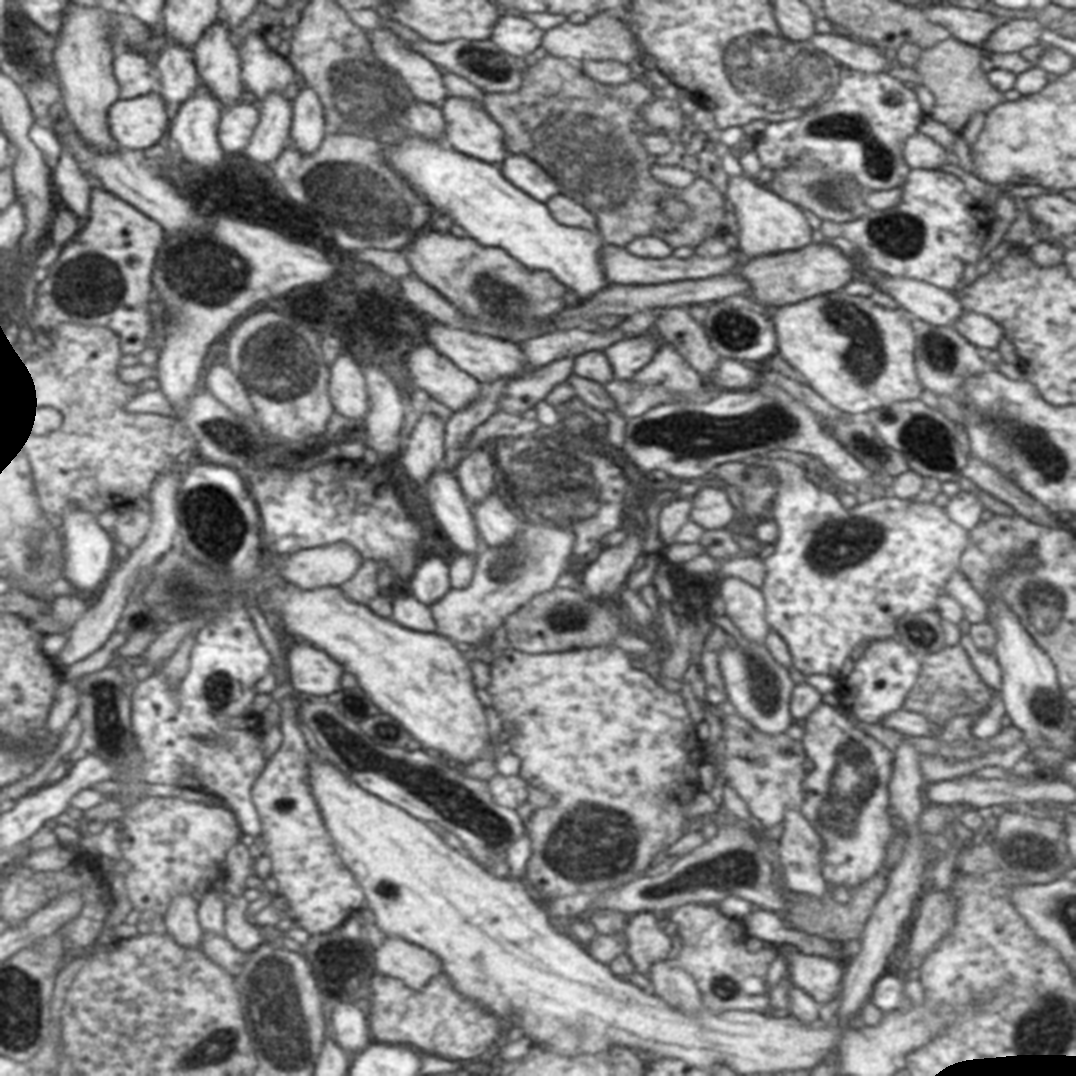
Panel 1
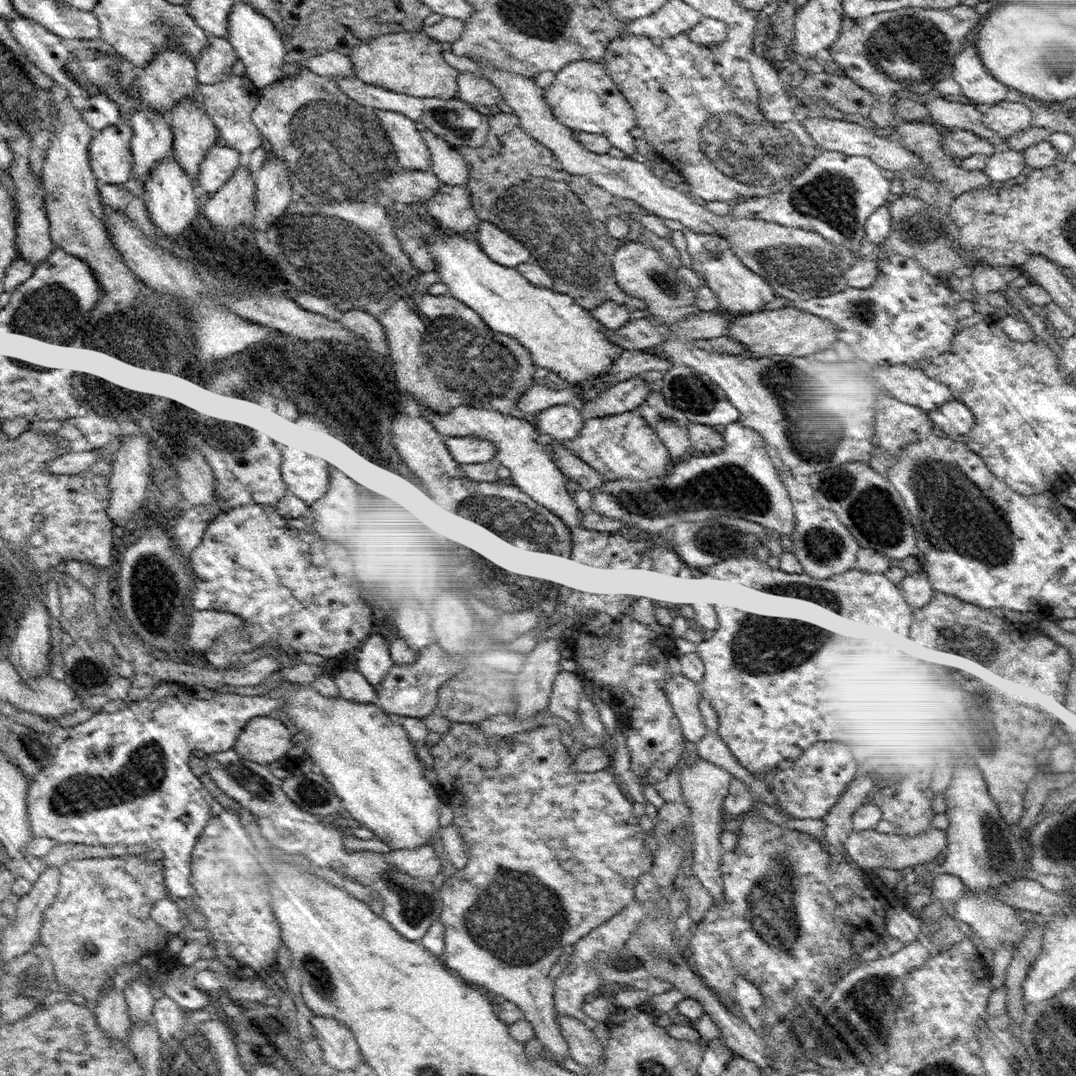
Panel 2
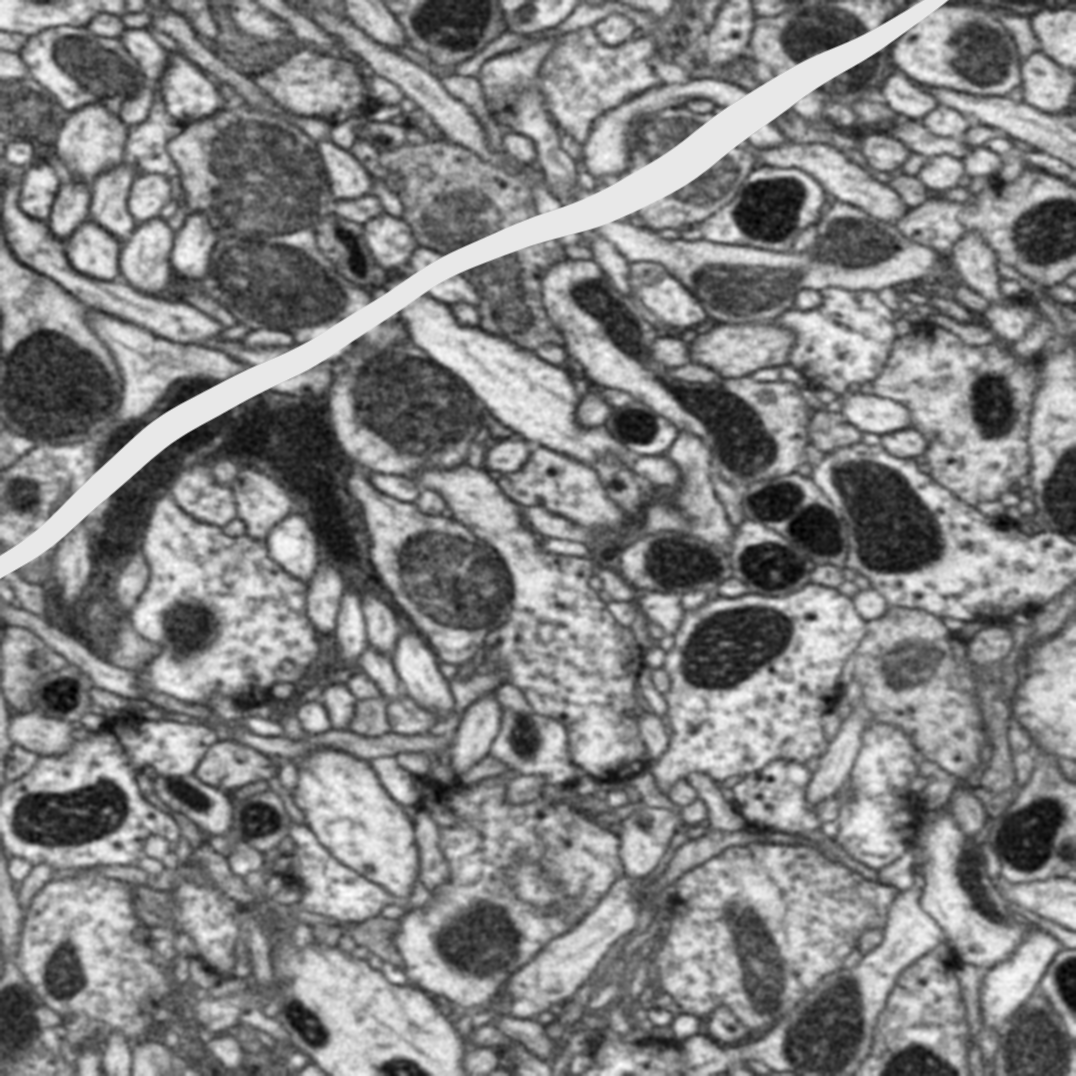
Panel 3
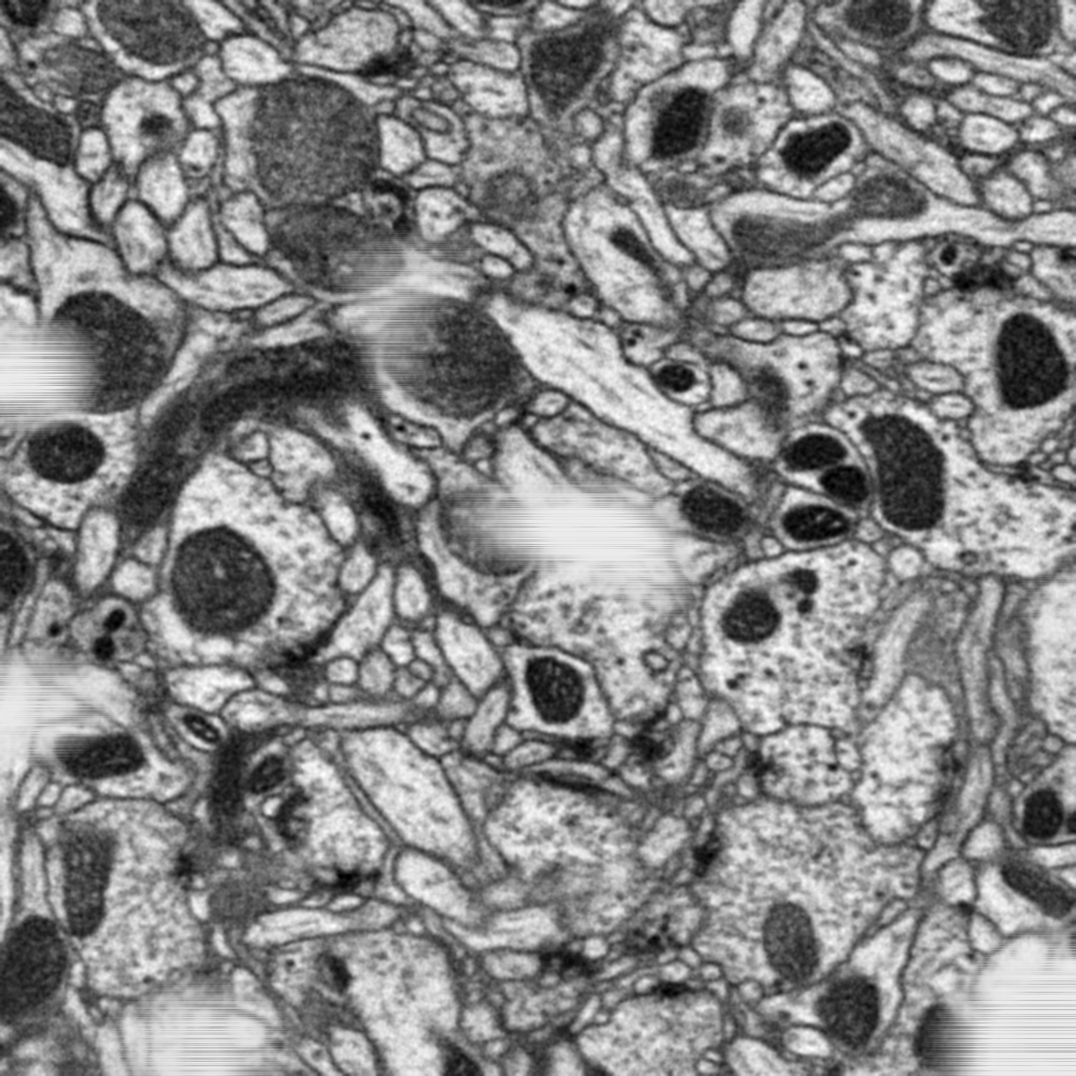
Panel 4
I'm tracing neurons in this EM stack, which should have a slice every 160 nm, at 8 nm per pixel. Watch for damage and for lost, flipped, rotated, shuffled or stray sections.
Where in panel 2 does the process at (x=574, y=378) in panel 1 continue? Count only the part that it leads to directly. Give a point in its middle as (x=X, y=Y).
(x=575, y=468)

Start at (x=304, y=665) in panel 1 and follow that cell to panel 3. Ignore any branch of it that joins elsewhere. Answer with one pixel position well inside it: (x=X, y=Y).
(x=228, y=766)

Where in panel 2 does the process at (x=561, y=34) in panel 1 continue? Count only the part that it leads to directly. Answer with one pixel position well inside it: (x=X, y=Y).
(x=584, y=97)

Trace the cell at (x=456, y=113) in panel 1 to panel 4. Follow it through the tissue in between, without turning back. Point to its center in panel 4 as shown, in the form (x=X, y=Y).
(x=439, y=211)

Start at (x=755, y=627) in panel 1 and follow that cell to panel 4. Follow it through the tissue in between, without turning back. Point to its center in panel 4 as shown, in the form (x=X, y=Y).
(x=690, y=694)

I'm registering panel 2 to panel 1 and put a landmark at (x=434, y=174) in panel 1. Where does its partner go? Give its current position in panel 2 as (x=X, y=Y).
(x=404, y=229)

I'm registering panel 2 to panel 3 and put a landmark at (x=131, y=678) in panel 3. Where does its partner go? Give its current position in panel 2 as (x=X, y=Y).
(x=173, y=653)

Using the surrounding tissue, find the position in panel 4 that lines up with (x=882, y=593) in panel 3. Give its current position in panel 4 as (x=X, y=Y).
(x=916, y=551)

